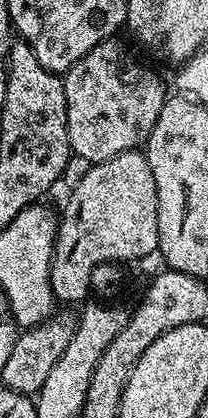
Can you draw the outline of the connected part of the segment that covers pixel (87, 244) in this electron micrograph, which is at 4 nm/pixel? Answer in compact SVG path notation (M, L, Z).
M141 151L121 152L112 158L108 158L99 164L91 164L88 174L84 175L80 184L69 189L66 200L66 209L60 212L58 221L58 237L54 243L54 253L52 254L52 262L50 263L50 285L54 291L55 301L62 300L78 300L82 302L87 299L90 289L90 279L92 272L101 264L121 265L121 260L142 260L145 256L155 255L158 252L158 227L156 226L156 178L152 178L152 169L148 167L145 155Z

